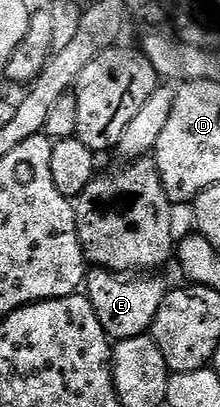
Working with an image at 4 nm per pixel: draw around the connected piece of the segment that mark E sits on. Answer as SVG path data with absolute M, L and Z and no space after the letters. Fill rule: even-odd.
M95 267L86 273L85 295L93 306L97 322L101 322L101 330L115 342L148 335L157 310L168 294L169 284L159 274L135 274L124 278L106 267Z

